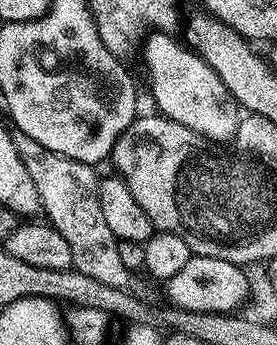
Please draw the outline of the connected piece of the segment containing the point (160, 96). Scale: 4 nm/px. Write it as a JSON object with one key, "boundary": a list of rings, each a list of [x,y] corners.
{"boundary":[[[170,33],[147,34],[144,39],[146,48],[142,55],[146,58],[146,75],[150,78],[150,95],[159,112],[166,118],[184,125],[211,141],[229,141],[238,131],[240,108],[228,93],[224,81],[202,60],[200,55],[191,51],[185,42],[173,39]]]}

